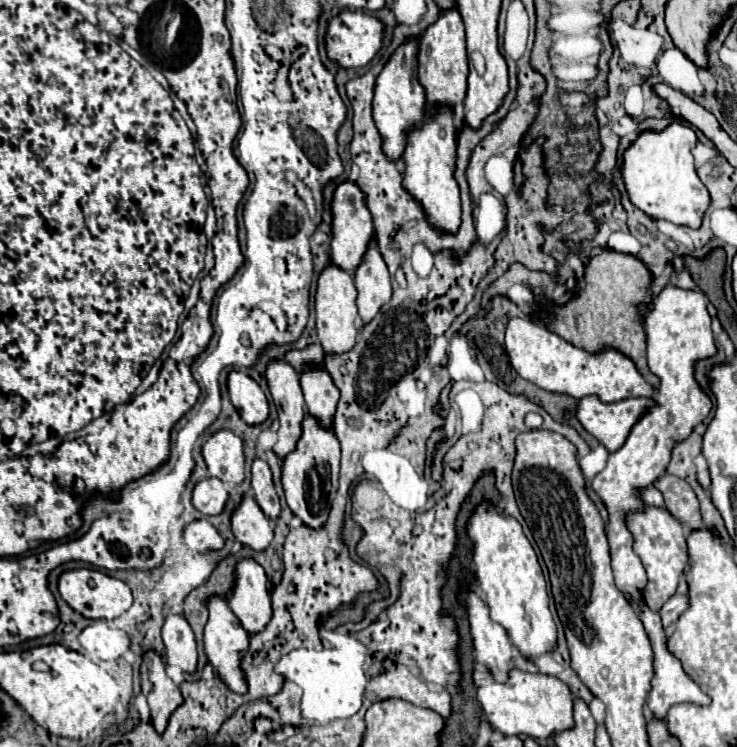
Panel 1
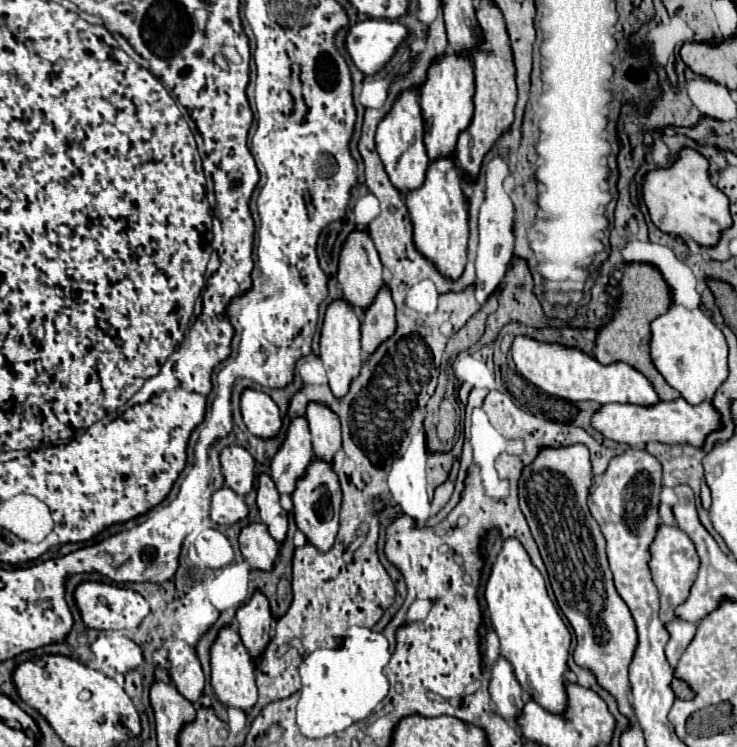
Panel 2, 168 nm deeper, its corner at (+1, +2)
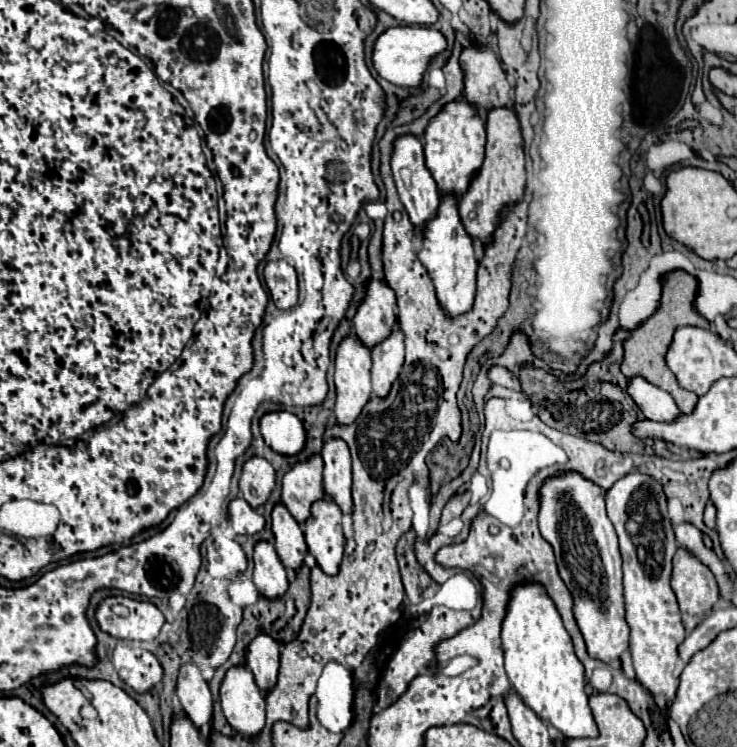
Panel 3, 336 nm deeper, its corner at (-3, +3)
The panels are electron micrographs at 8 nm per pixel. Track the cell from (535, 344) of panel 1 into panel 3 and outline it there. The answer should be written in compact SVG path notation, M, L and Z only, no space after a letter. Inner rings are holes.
M631 377L627 381L627 393L647 419L673 421L673 417L679 415L673 397L667 391L651 385L645 377Z

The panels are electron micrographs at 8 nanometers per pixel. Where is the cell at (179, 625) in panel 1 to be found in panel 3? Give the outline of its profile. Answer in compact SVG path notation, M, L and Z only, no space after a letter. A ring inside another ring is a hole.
M183 663L177 677L177 695L187 717L203 729L211 721L213 699L207 681L195 663Z

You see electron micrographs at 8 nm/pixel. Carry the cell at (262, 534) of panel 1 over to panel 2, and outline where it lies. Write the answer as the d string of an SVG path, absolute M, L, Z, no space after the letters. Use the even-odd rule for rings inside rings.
M261 522L249 524L239 534L239 548L253 570L269 572L279 556L279 544L271 538Z

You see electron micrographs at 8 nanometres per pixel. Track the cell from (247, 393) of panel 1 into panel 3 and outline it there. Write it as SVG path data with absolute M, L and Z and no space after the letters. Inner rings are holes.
M269 411L259 421L265 443L283 455L295 455L305 445L303 423L289 411Z

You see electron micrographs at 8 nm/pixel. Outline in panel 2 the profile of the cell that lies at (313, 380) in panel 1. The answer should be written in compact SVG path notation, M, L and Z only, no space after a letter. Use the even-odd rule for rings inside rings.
M319 402L307 406L309 432L313 436L315 458L333 464L337 450L341 448L341 424L339 418Z

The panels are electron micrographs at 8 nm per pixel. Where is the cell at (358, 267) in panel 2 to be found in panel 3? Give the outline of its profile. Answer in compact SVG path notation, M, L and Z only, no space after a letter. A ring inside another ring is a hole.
M371 277L365 283L365 297L353 317L355 335L365 347L373 347L381 341L381 337L389 335L389 329L395 323L397 315L393 289L385 281Z

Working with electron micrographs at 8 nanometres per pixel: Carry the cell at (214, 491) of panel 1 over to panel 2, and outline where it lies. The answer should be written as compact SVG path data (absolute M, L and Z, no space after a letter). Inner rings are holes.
M221 488L211 496L211 520L221 526L233 526L247 518L249 508L231 488Z

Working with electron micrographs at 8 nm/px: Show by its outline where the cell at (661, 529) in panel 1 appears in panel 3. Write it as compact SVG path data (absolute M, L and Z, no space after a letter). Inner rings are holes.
M677 547L677 551L675 551L673 571L671 571L671 587L677 595L683 627L687 629L687 633L689 633L689 629L693 629L693 625L697 625L697 621L701 621L705 611L709 611L719 601L719 587L717 587L715 575L711 573L711 569L707 565L703 565L685 547Z

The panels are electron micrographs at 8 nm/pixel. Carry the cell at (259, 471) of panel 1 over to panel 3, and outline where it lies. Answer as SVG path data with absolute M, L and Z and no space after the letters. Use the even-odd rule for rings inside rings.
M277 503L271 513L271 531L273 531L273 543L277 549L279 559L285 567L297 569L303 565L303 559L307 555L307 545L303 539L301 525L293 519L293 515L287 511L283 503Z

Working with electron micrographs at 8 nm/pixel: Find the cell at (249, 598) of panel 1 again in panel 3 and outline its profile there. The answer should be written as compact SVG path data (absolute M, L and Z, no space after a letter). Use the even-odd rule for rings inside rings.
M257 633L257 637L247 647L247 667L255 675L255 683L267 693L279 671L279 645L269 633Z

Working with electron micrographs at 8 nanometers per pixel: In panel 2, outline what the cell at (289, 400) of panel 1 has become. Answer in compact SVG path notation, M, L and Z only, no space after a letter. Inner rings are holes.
M295 418L287 430L287 438L271 462L271 478L281 494L293 494L297 478L305 476L313 460L311 434L305 418Z

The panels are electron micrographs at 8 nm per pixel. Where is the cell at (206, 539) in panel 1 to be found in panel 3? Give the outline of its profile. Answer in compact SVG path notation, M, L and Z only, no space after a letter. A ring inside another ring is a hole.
M209 537L207 547L207 573L211 577L229 577L247 569L247 557L241 545L227 537Z

